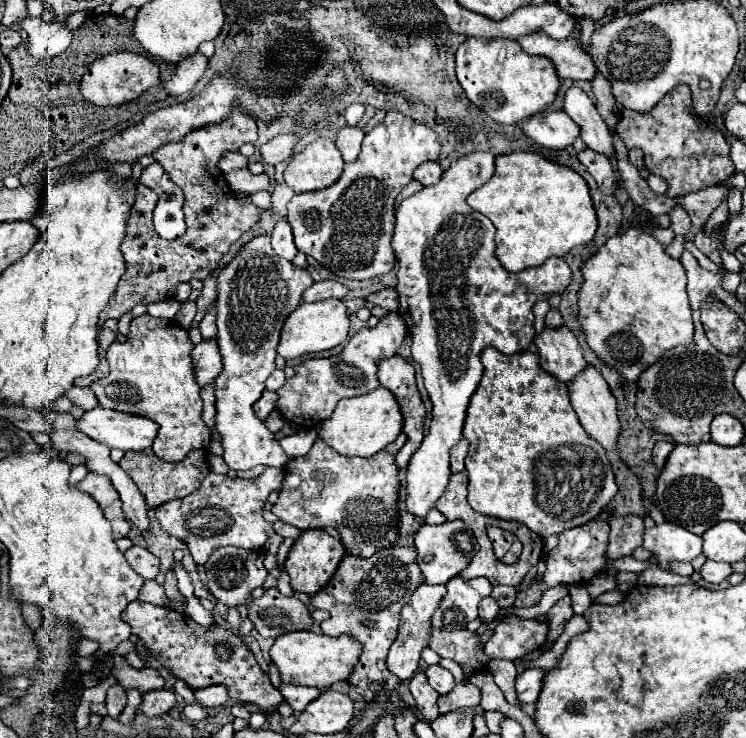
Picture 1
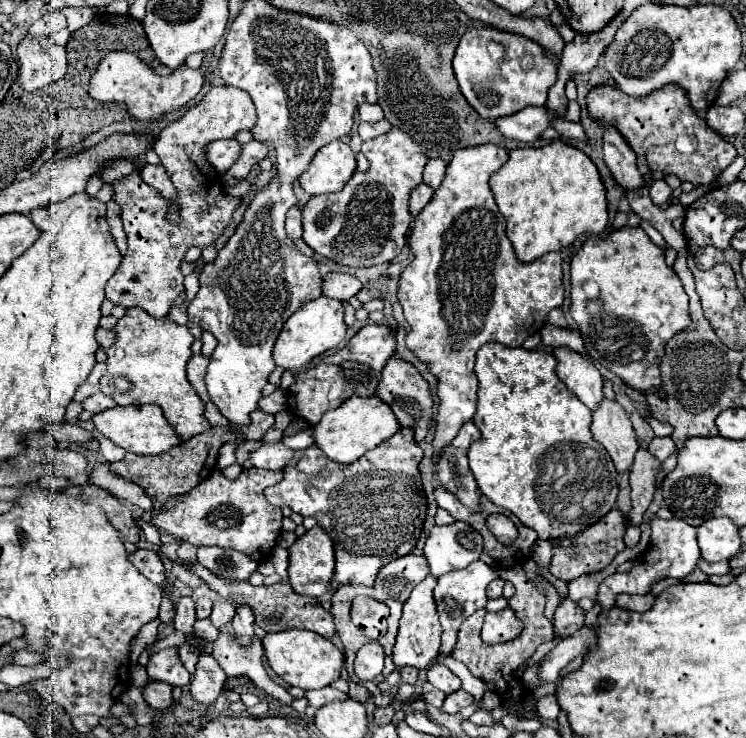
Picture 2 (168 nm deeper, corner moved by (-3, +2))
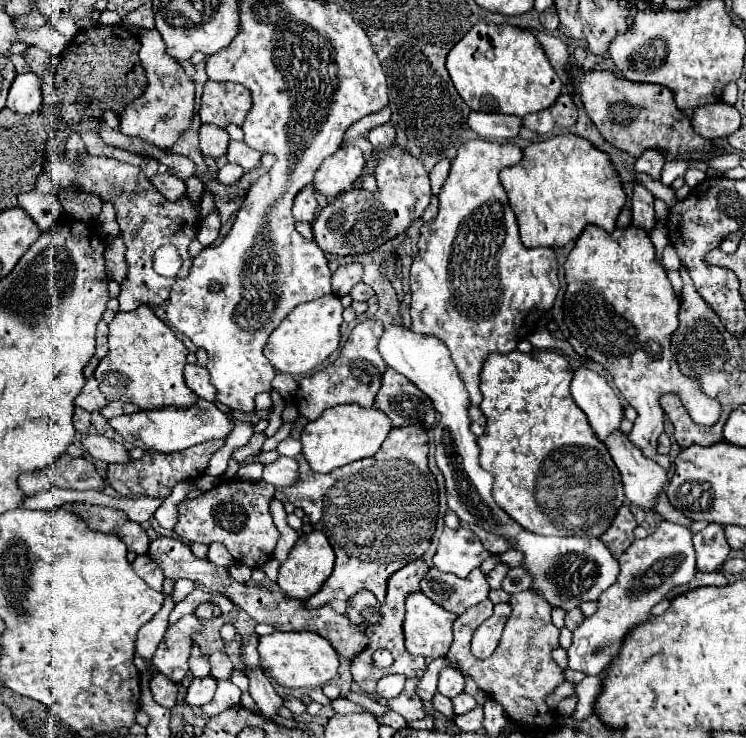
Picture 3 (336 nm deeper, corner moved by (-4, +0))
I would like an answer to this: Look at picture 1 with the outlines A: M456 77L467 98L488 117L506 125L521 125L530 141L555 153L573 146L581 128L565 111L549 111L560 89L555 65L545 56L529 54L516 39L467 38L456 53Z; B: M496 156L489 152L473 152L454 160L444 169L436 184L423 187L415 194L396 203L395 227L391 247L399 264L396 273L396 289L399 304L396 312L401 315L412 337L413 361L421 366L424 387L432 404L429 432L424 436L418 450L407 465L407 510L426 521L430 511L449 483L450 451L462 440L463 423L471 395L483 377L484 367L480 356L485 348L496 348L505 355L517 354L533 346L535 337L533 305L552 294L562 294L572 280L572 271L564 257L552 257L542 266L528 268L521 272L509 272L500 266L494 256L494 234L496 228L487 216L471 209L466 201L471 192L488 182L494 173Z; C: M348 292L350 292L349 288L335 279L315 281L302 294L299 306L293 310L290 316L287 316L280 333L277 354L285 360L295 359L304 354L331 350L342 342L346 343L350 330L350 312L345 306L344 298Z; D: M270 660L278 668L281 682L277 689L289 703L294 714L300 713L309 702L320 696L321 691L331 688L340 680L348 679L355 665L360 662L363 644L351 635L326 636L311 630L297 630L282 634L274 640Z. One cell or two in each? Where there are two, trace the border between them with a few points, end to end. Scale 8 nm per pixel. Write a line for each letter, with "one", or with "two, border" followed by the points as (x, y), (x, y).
A: two, border (548, 110), (535, 114), (520, 124)
B: one
C: two, border (343, 299), (327, 298), (312, 302), (301, 301)
D: two, border (281, 681), (311, 686), (320, 691)

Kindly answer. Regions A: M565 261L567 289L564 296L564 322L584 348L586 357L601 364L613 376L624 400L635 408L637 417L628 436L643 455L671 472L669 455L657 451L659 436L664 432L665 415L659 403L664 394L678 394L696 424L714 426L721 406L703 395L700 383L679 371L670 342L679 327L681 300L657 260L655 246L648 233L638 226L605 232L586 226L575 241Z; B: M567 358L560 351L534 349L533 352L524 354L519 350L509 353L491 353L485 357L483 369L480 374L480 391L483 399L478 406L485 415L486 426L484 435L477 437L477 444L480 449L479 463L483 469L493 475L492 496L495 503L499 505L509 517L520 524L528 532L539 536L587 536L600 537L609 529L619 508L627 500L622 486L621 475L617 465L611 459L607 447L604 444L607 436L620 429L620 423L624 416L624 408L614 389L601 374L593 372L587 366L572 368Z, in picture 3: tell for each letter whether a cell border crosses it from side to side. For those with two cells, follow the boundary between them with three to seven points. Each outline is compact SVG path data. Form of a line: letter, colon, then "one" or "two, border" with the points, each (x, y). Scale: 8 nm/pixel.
A: one
B: two, border (574, 369), (569, 385), (570, 397), (585, 414), (592, 431), (603, 441)

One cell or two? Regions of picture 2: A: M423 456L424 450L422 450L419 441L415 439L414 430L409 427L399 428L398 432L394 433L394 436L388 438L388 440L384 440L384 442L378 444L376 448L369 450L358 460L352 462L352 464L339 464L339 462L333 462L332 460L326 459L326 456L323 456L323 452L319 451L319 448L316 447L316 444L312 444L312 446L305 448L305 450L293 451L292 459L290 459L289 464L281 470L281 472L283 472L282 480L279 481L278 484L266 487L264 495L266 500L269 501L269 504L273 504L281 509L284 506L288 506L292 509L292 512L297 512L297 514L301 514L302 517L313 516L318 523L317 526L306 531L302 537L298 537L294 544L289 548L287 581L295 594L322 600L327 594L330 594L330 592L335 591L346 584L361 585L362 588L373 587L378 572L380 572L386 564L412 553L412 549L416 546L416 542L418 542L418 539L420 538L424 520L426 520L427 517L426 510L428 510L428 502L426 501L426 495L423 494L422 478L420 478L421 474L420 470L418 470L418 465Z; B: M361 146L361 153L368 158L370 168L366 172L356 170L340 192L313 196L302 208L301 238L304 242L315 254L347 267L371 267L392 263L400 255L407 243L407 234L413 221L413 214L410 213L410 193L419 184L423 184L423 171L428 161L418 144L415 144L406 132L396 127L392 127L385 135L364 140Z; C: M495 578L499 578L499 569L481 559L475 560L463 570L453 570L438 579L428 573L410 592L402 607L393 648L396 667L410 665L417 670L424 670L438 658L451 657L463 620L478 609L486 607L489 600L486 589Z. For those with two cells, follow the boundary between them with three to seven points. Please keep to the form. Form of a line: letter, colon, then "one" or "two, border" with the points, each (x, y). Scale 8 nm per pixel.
A: two, border (318, 525), (333, 544), (335, 561), (330, 580), (332, 590)
B: one
C: two, border (437, 579), (432, 590), (432, 597), (442, 630), (441, 644), (438, 650), (439, 657)

